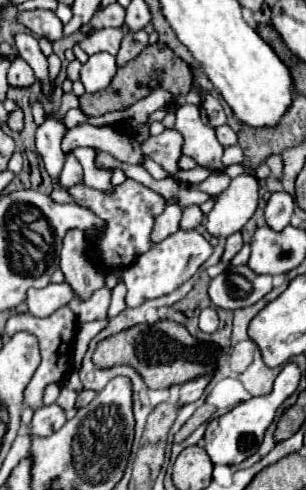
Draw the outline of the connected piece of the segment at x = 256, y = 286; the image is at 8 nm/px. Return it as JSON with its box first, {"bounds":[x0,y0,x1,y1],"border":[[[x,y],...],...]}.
{"bounds":[209,265,273,309],"border":[[[247,265],[227,267],[209,285],[209,297],[217,307],[241,309],[257,303],[273,289],[271,275],[257,275]]]}

